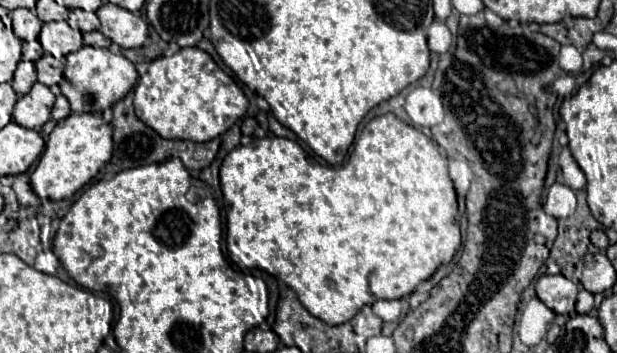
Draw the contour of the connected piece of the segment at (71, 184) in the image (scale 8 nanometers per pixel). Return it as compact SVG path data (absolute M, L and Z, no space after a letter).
M72 113L60 121L46 143L46 149L30 177L32 189L42 199L68 199L80 191L112 157L112 125L96 113Z

